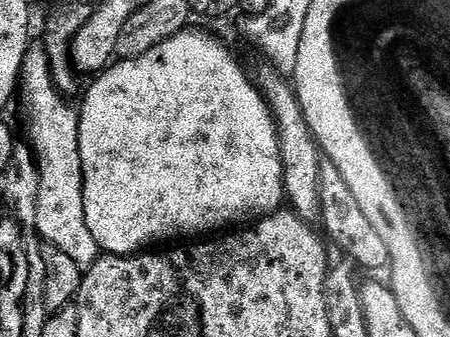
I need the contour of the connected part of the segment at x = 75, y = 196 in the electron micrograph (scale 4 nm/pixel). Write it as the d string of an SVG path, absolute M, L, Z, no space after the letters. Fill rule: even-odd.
M30 46L21 66L19 99L25 110L25 127L29 130L28 146L37 156L41 174L39 205L37 206L36 234L55 249L67 253L75 265L88 269L99 257L99 248L91 229L87 229L85 202L83 201L83 169L79 149L79 115L69 108L70 100L58 91L49 68L44 46Z

